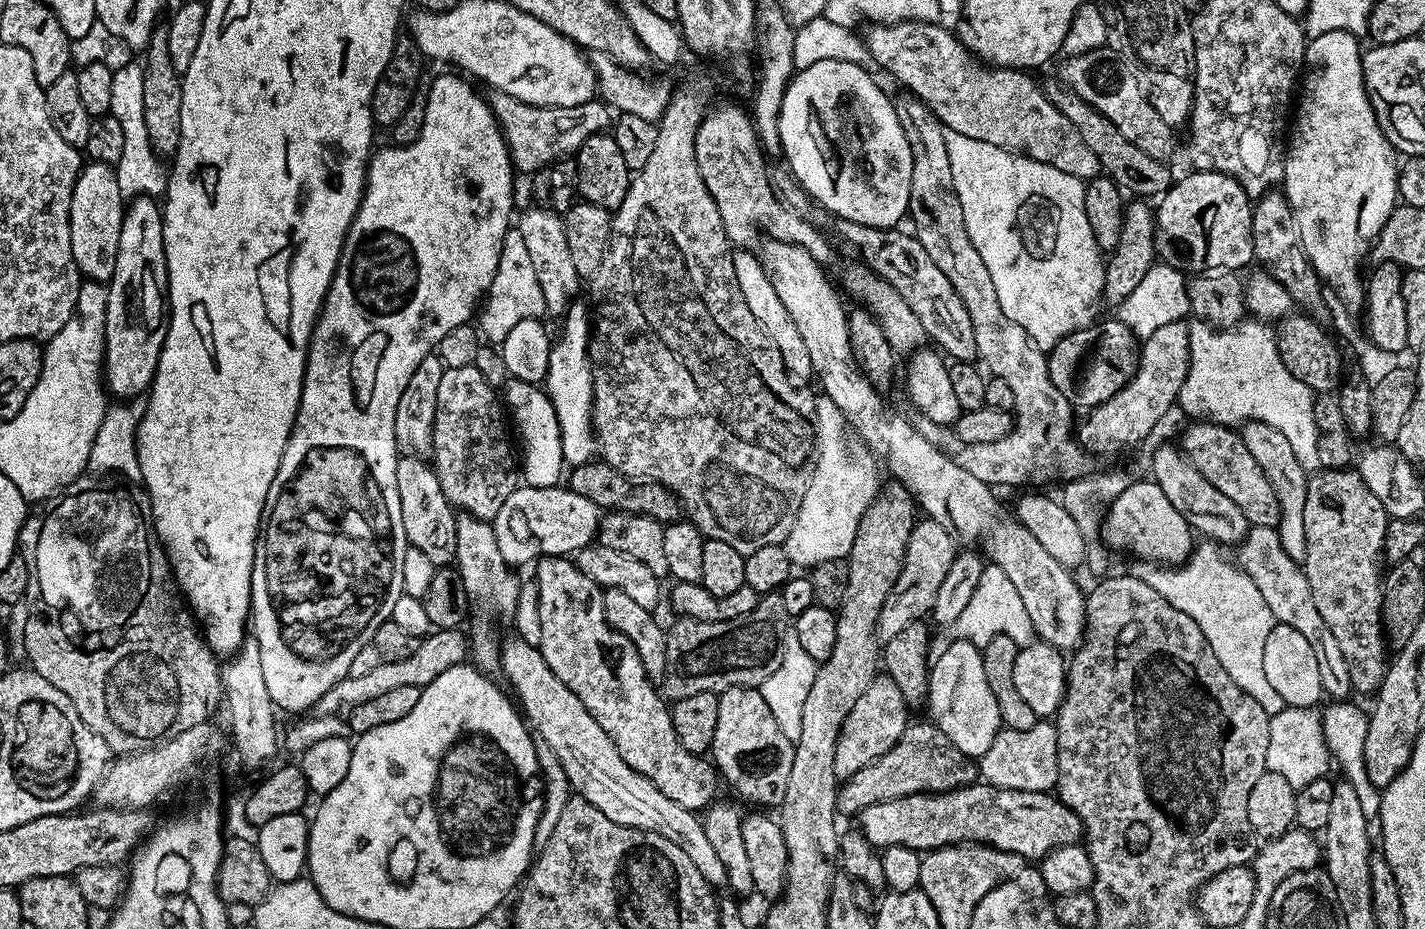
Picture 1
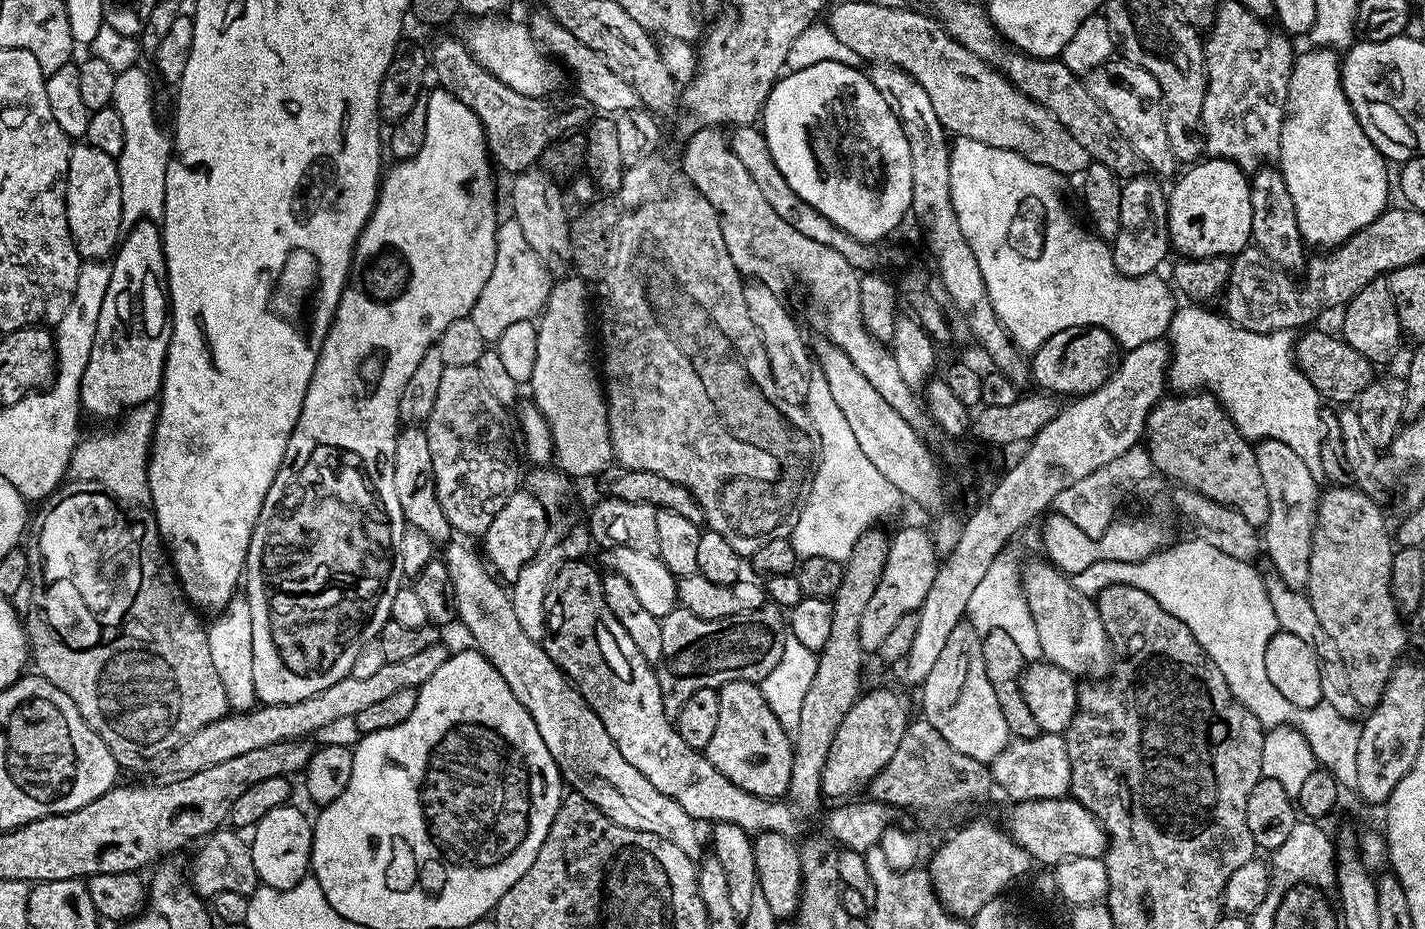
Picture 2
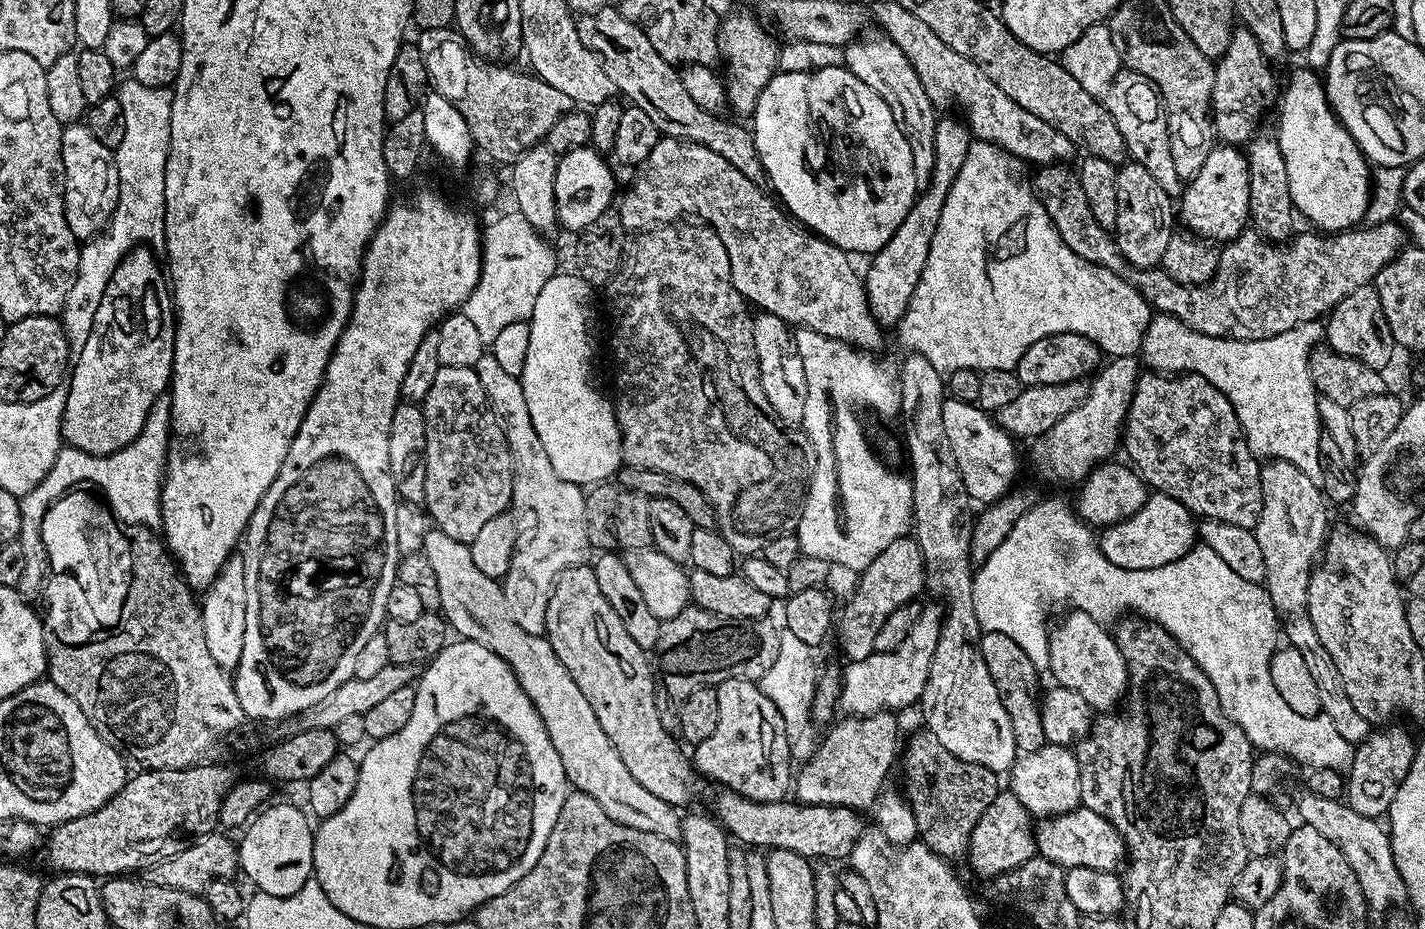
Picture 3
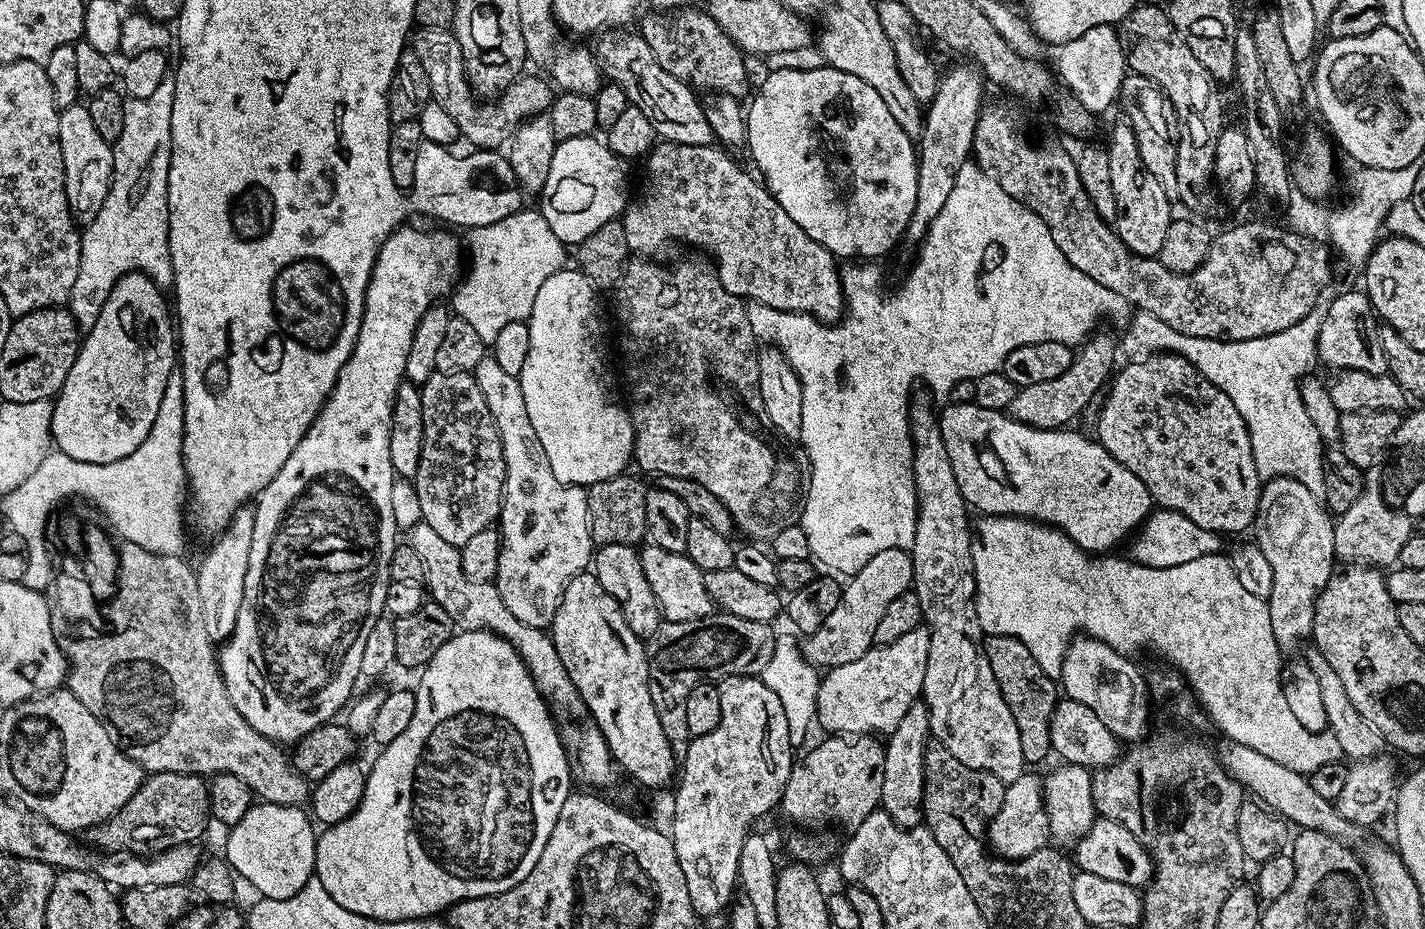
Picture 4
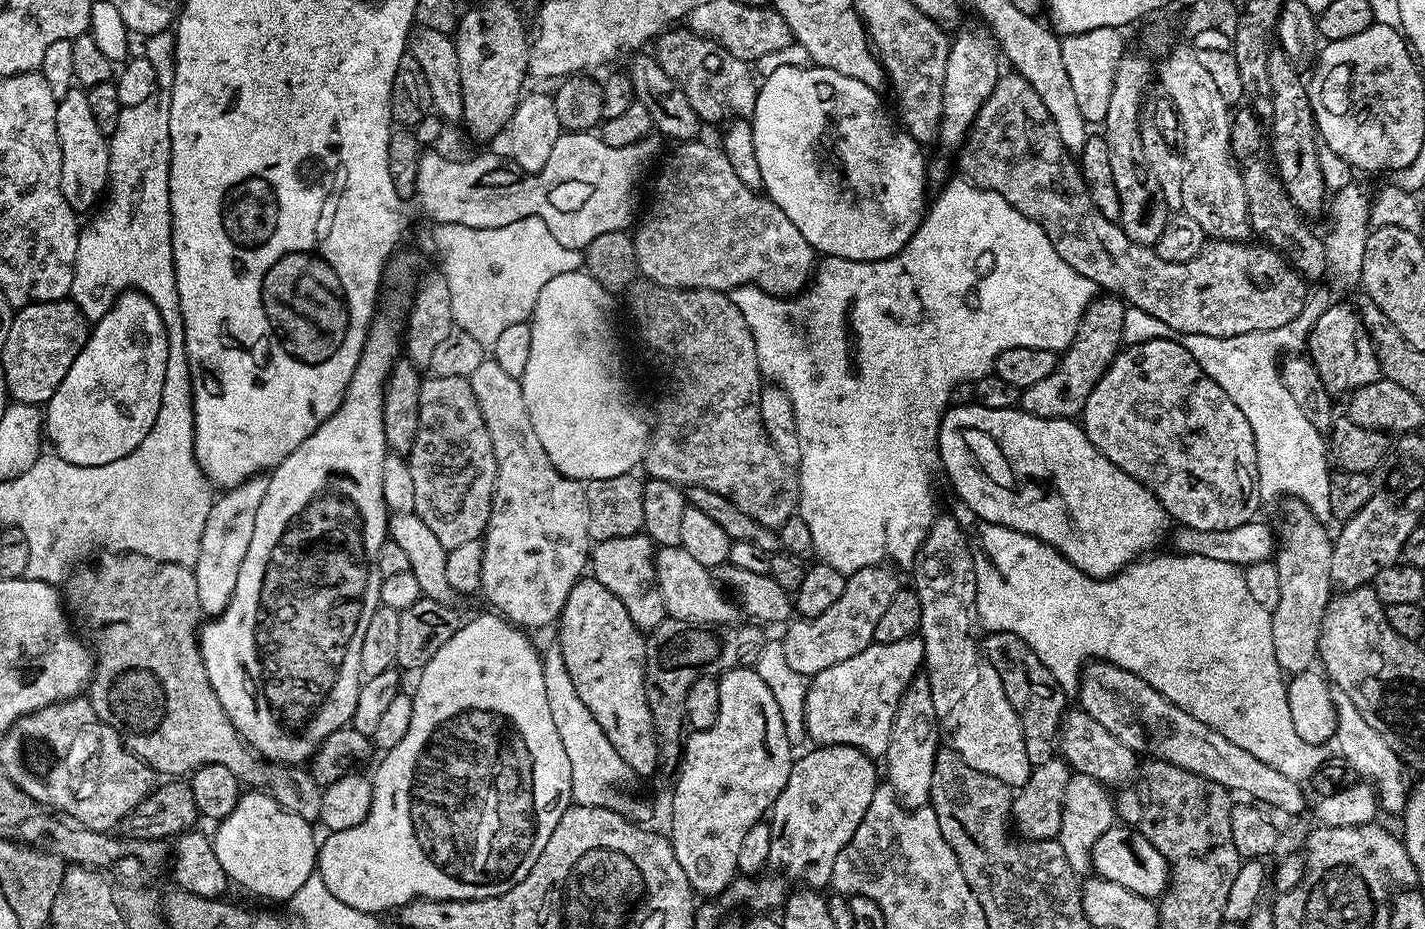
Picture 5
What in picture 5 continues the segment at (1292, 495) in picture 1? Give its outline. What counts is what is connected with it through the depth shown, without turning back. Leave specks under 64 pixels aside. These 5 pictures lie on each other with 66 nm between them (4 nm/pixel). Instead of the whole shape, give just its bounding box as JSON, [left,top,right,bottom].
[1272,498,1334,674]

